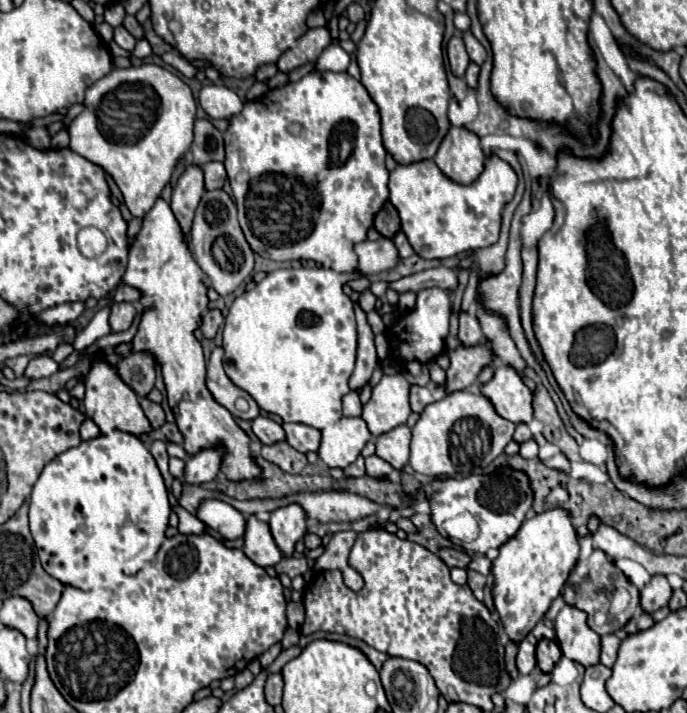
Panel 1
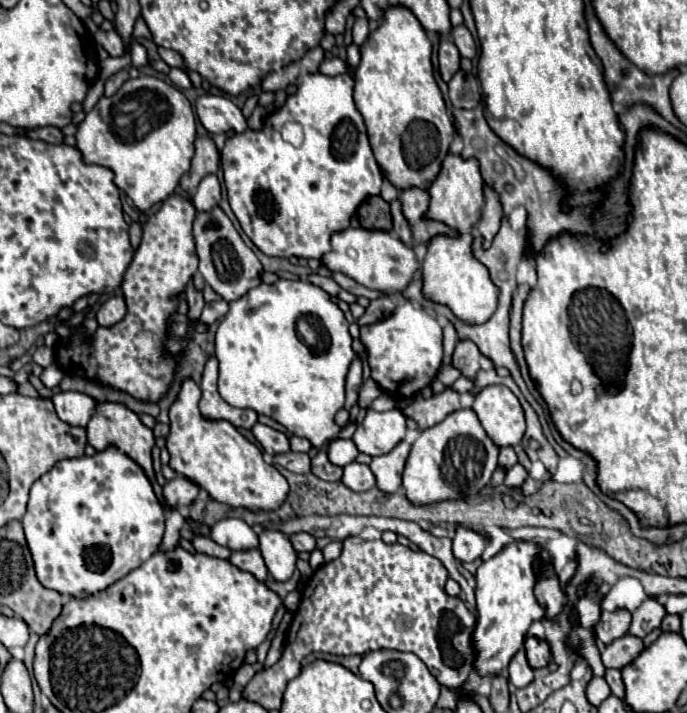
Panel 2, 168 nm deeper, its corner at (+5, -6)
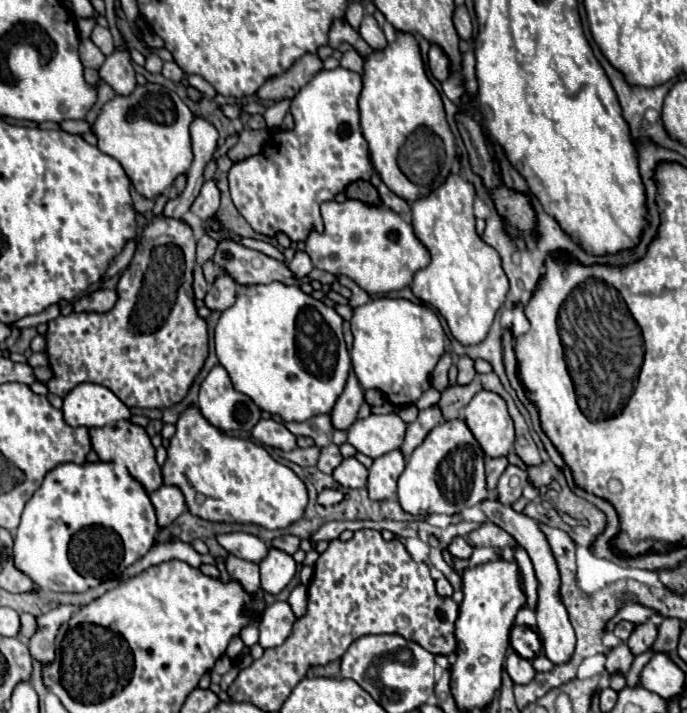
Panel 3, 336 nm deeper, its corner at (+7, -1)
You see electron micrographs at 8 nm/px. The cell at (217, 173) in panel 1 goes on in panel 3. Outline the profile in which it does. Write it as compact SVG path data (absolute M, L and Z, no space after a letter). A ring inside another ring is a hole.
M205 180L199 196L195 198L195 202L191 206L191 212L195 216L199 216L201 220L207 220L207 218L215 216L217 208L219 208L219 188L217 188L215 180Z

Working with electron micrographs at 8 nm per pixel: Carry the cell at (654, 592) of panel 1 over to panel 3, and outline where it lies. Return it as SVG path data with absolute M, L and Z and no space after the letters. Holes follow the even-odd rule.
M647 620L647 622L643 622L643 624L637 624L637 626L635 626L635 630L631 632L631 636L629 636L627 644L629 644L631 652L637 656L637 654L641 654L641 652L645 652L647 648L651 648L651 646L653 646L655 636L657 636L657 626L655 626L653 622L649 622L649 620Z

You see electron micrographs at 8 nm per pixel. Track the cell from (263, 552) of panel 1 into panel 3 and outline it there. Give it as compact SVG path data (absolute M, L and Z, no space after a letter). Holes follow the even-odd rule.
M229 554L225 560L225 568L227 568L229 576L235 578L239 584L243 584L243 588L247 592L259 592L261 590L259 564L249 562L249 560L241 560L241 558Z

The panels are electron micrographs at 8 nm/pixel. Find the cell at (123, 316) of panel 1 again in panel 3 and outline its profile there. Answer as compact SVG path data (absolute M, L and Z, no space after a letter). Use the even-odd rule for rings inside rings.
M97 290L75 304L75 312L109 312L117 302L115 290Z

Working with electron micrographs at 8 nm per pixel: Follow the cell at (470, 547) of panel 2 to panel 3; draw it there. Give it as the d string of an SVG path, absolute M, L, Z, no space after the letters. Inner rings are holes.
M457 536L457 538L453 538L453 542L449 544L447 550L449 550L455 558L469 558L471 552L473 552L473 546L471 546L463 536Z

